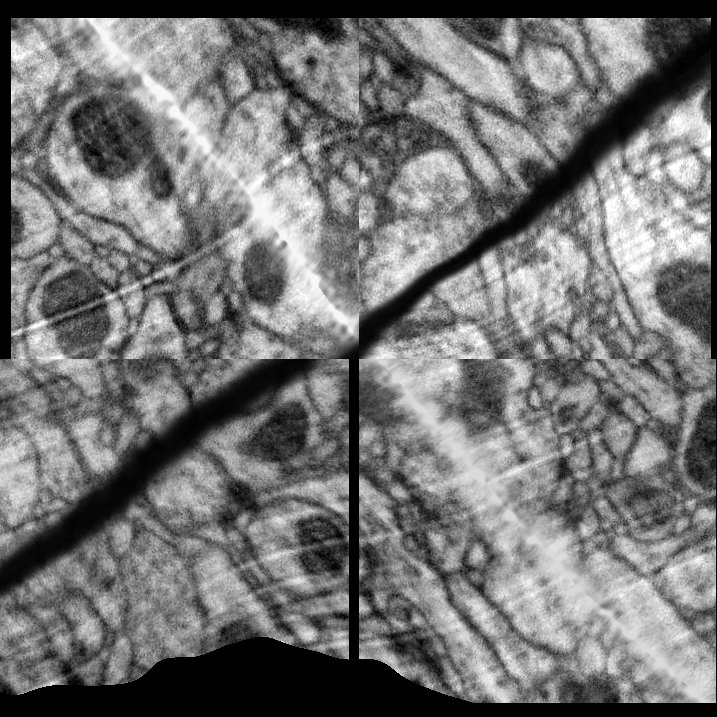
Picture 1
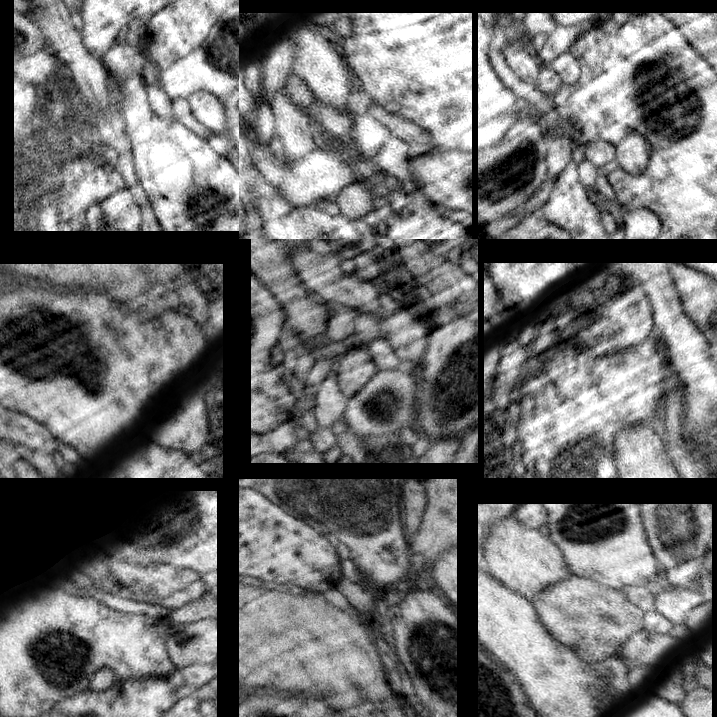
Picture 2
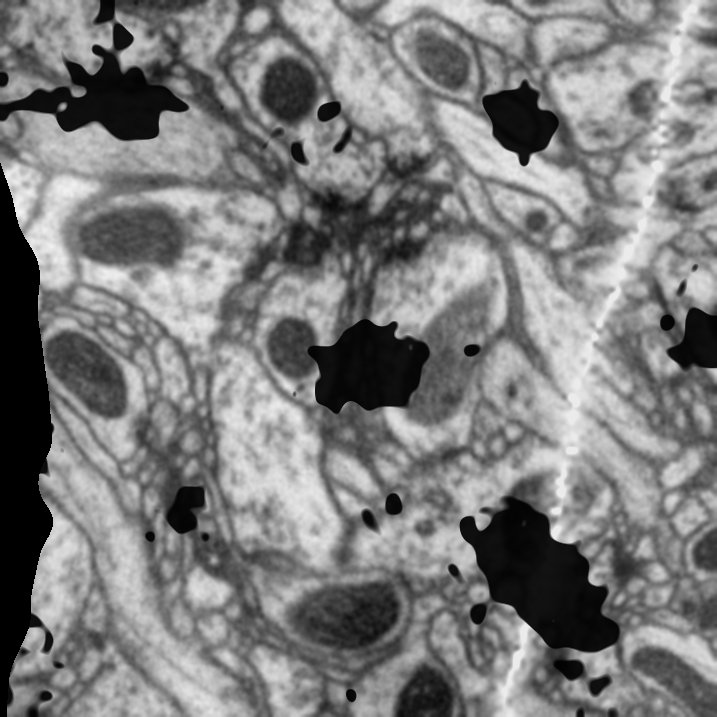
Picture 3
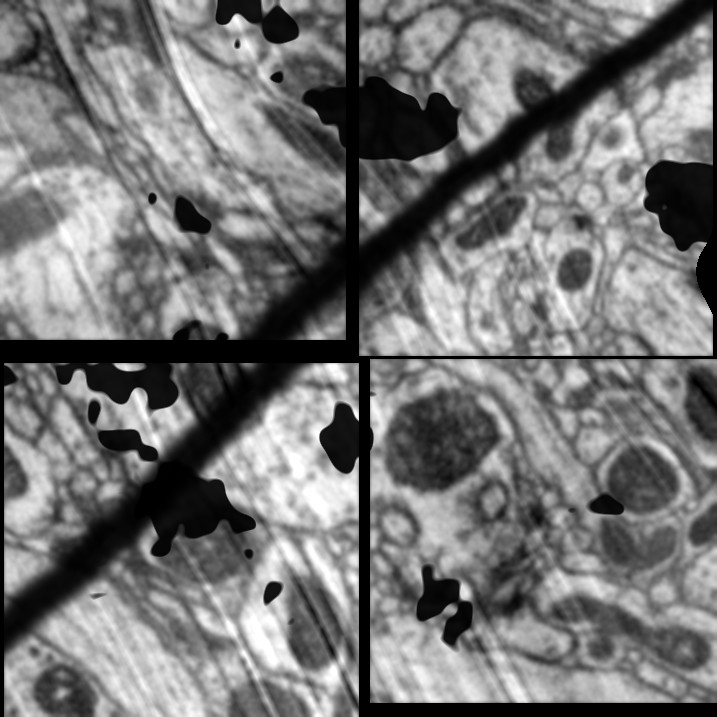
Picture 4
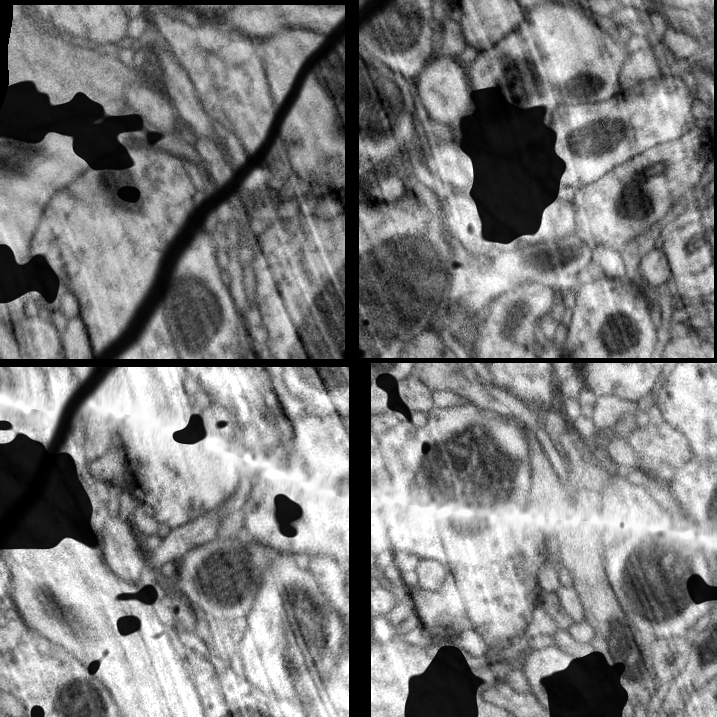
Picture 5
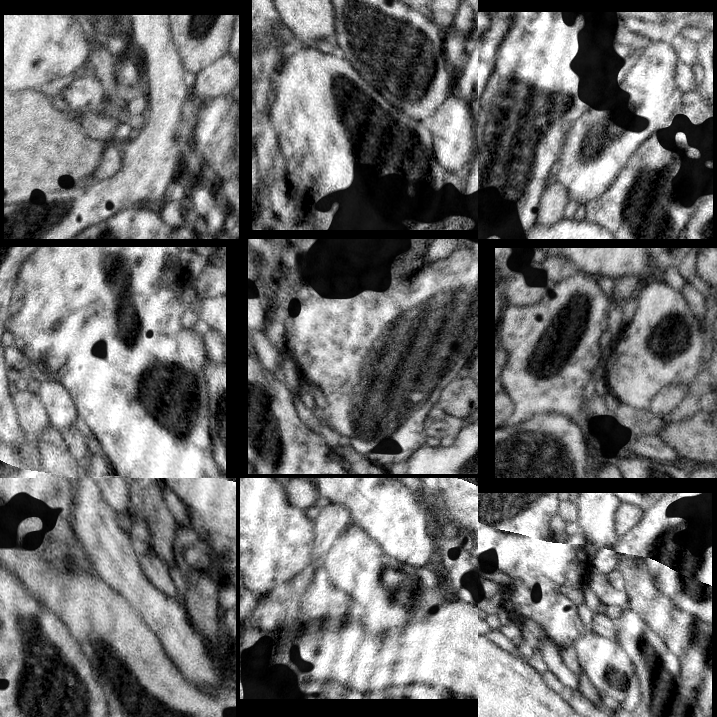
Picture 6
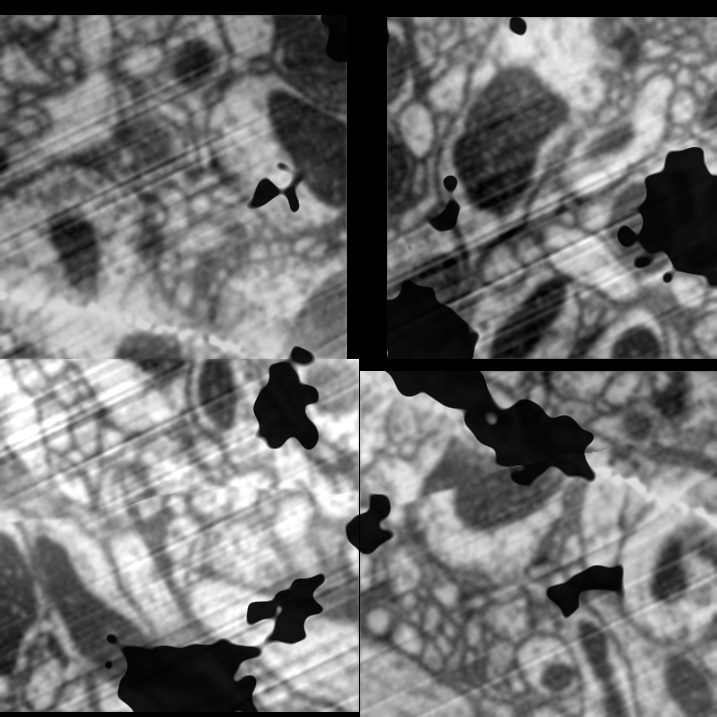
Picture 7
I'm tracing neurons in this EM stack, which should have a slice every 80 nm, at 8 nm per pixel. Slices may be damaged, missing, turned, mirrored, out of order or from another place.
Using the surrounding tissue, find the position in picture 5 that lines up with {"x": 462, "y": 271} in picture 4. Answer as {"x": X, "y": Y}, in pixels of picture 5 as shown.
{"x": 490, "y": 294}

